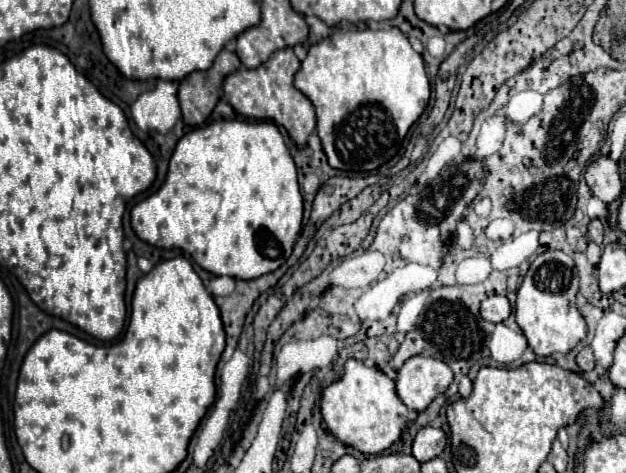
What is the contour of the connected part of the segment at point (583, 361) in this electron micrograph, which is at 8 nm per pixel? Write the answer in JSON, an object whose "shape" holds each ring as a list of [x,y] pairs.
{"shape":[[[584,346],[578,356],[576,356],[576,364],[582,372],[590,372],[594,368],[594,354],[592,354],[592,348],[590,346]]]}

